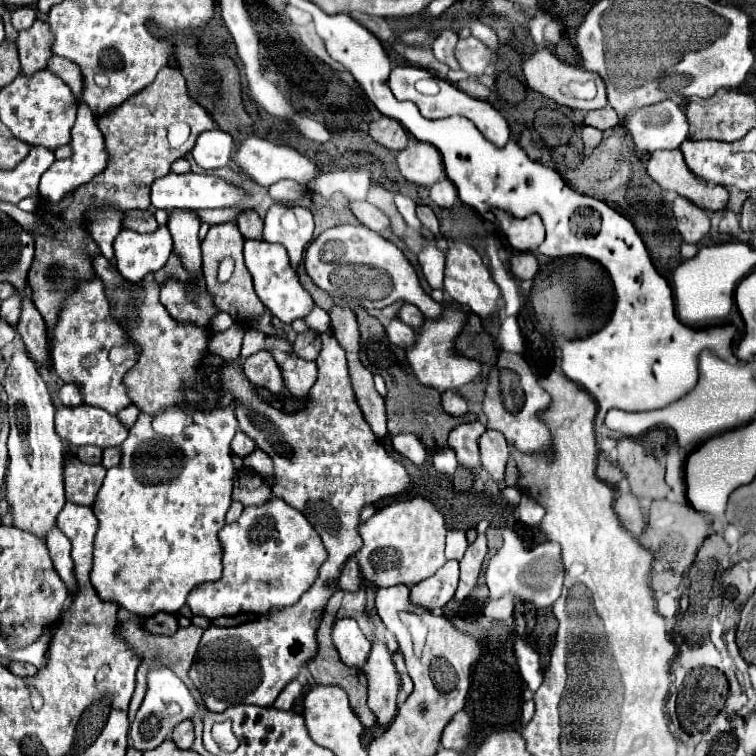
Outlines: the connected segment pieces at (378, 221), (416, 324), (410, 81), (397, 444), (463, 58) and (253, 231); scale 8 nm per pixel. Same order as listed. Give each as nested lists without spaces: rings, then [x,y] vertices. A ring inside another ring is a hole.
[[[351,202],[351,210],[361,224],[365,224],[367,228],[371,228],[375,232],[383,232],[391,226],[389,218],[383,216],[383,212],[369,202]]]
[[[403,304],[401,306],[401,310],[399,310],[399,318],[407,324],[407,326],[411,326],[413,330],[421,330],[423,328],[423,316],[419,314],[419,308],[415,308],[415,306],[411,306],[411,304]]]
[[[395,66],[391,70],[389,76],[389,88],[393,92],[393,96],[397,100],[409,100],[415,102],[415,106],[419,108],[419,112],[425,118],[447,118],[447,116],[465,116],[471,122],[477,124],[477,128],[481,130],[481,134],[493,142],[495,146],[503,148],[509,142],[509,124],[507,120],[501,116],[499,110],[495,110],[489,102],[485,100],[477,100],[467,96],[465,92],[461,92],[459,88],[455,88],[453,84],[449,84],[447,80],[441,78],[433,78],[431,72],[427,72],[425,68],[415,68],[415,66]]]
[[[397,434],[397,436],[391,436],[391,444],[399,454],[409,458],[413,464],[419,466],[419,464],[425,462],[425,446],[421,444],[421,440],[417,436]]]
[[[459,38],[455,46],[455,56],[461,64],[461,68],[471,76],[485,74],[487,66],[493,62],[493,52],[477,38]]]
[[[245,210],[243,214],[239,214],[237,226],[245,238],[259,240],[263,236],[263,220],[255,210]]]

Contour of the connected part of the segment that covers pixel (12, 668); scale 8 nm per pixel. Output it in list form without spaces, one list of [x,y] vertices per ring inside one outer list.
[[[11,662],[9,664],[9,672],[15,674],[15,676],[21,676],[21,678],[27,678],[27,676],[35,676],[39,670],[31,664],[23,664],[23,662]]]

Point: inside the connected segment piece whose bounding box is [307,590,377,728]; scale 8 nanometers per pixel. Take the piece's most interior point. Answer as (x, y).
(326, 668)

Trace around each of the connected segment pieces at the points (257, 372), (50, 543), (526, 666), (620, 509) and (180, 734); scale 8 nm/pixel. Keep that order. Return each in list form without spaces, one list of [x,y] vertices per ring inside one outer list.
[[[265,350],[249,356],[243,364],[245,376],[255,384],[255,386],[263,386],[273,394],[281,394],[285,384],[283,384],[283,376],[281,370],[277,366],[277,362],[273,360],[273,356]]]
[[[59,528],[51,530],[51,536],[47,540],[47,548],[49,548],[49,556],[53,560],[55,570],[59,572],[61,580],[69,588],[69,598],[75,598],[75,594],[77,594],[77,580],[75,580],[75,572],[73,572],[73,560],[71,560],[71,554],[69,554],[71,552],[71,544],[59,532]]]
[[[523,639],[515,640],[514,650],[521,678],[525,680],[527,688],[531,692],[535,692],[541,686],[541,682],[543,682],[543,672],[541,672],[541,664],[539,664],[539,653],[529,642]]]
[[[623,492],[623,494],[617,496],[613,508],[615,508],[621,524],[623,524],[631,534],[635,534],[635,536],[639,538],[641,532],[643,532],[643,528],[645,528],[645,518],[643,518],[643,514],[641,514],[641,508],[639,508],[637,498],[635,498],[633,494],[629,494],[629,492]]]
[[[183,720],[181,724],[177,724],[171,738],[173,738],[173,742],[175,742],[179,748],[189,750],[191,744],[193,744],[193,724],[191,724],[191,720]]]

